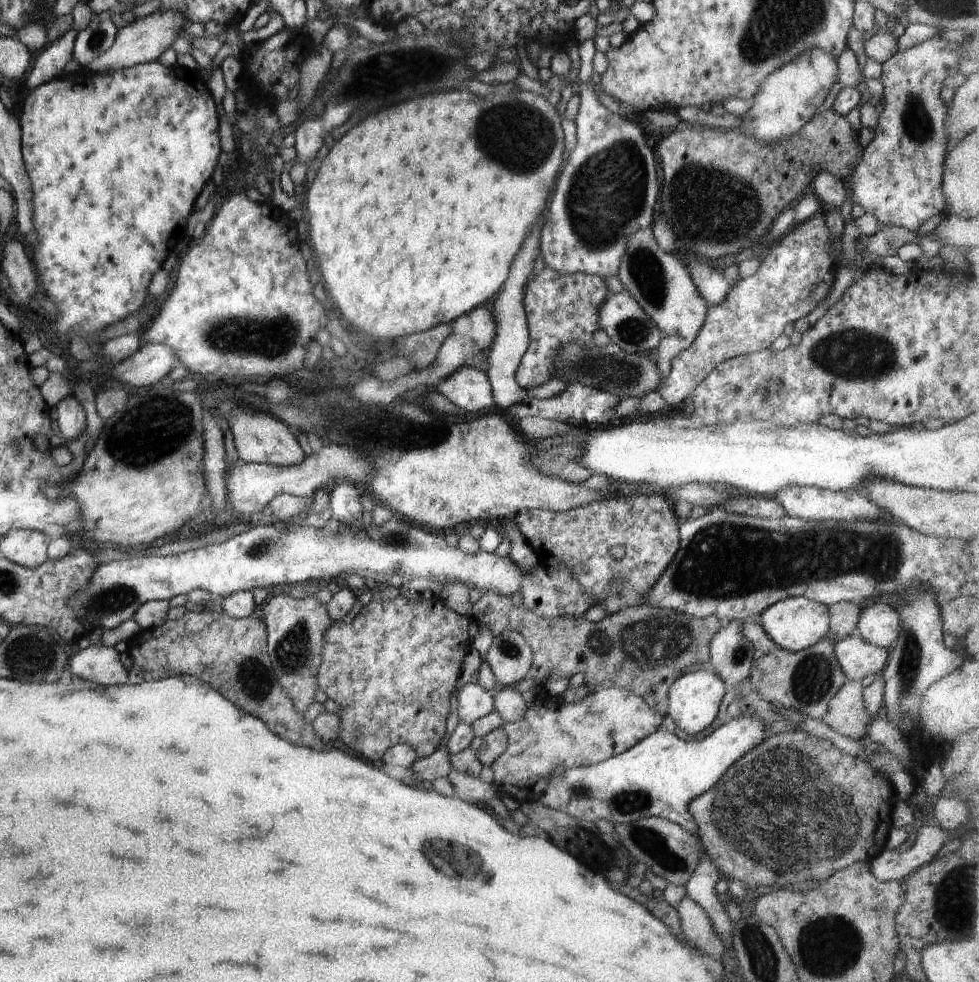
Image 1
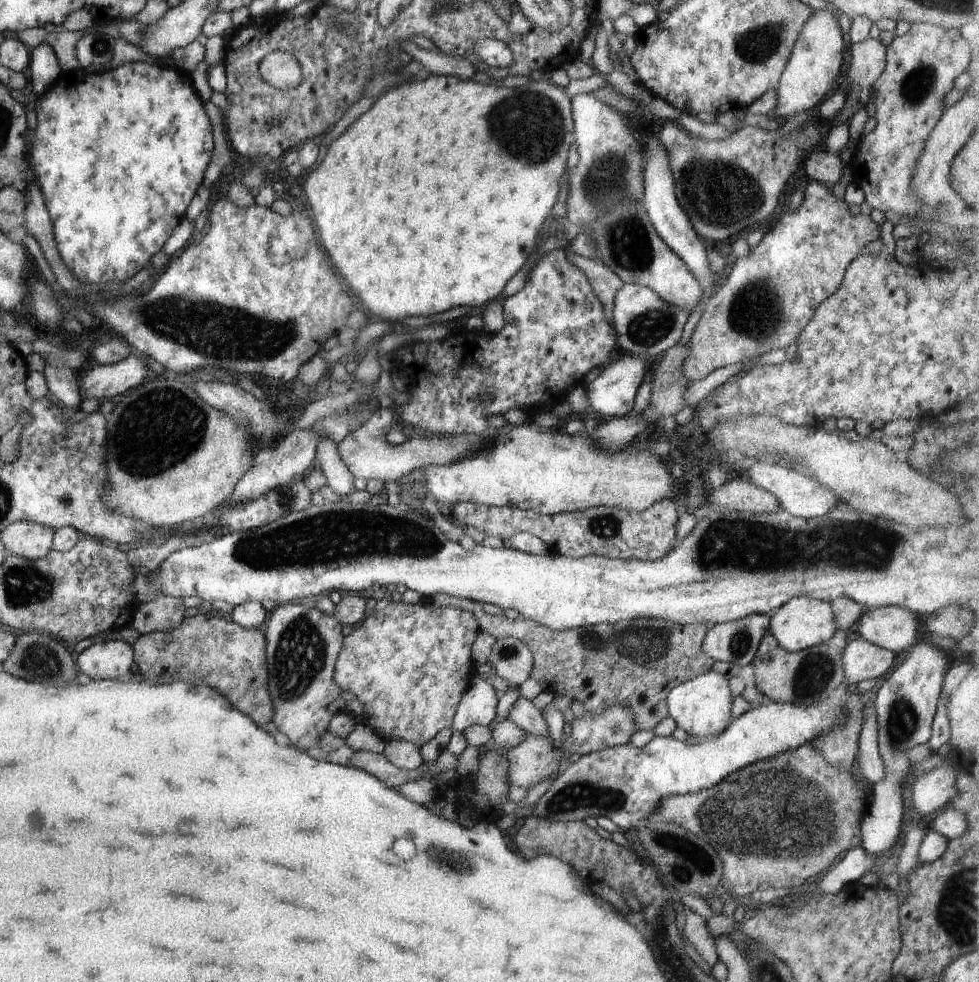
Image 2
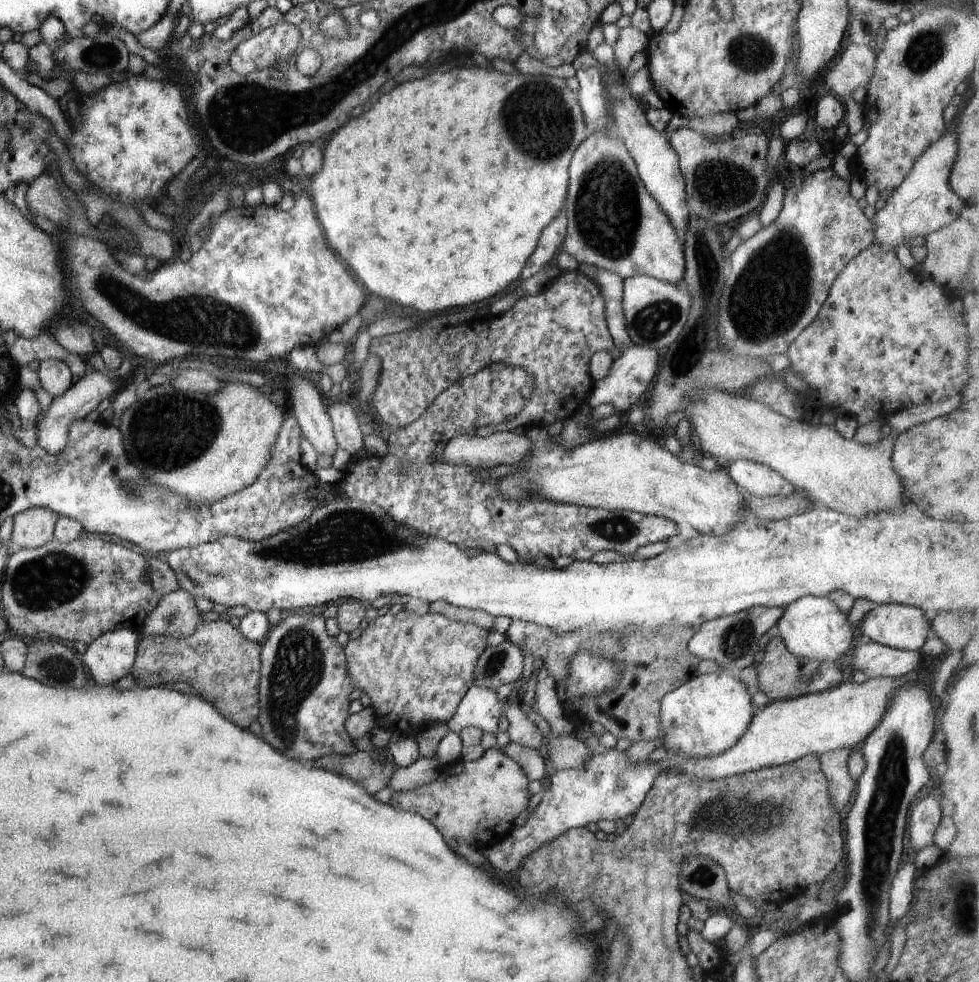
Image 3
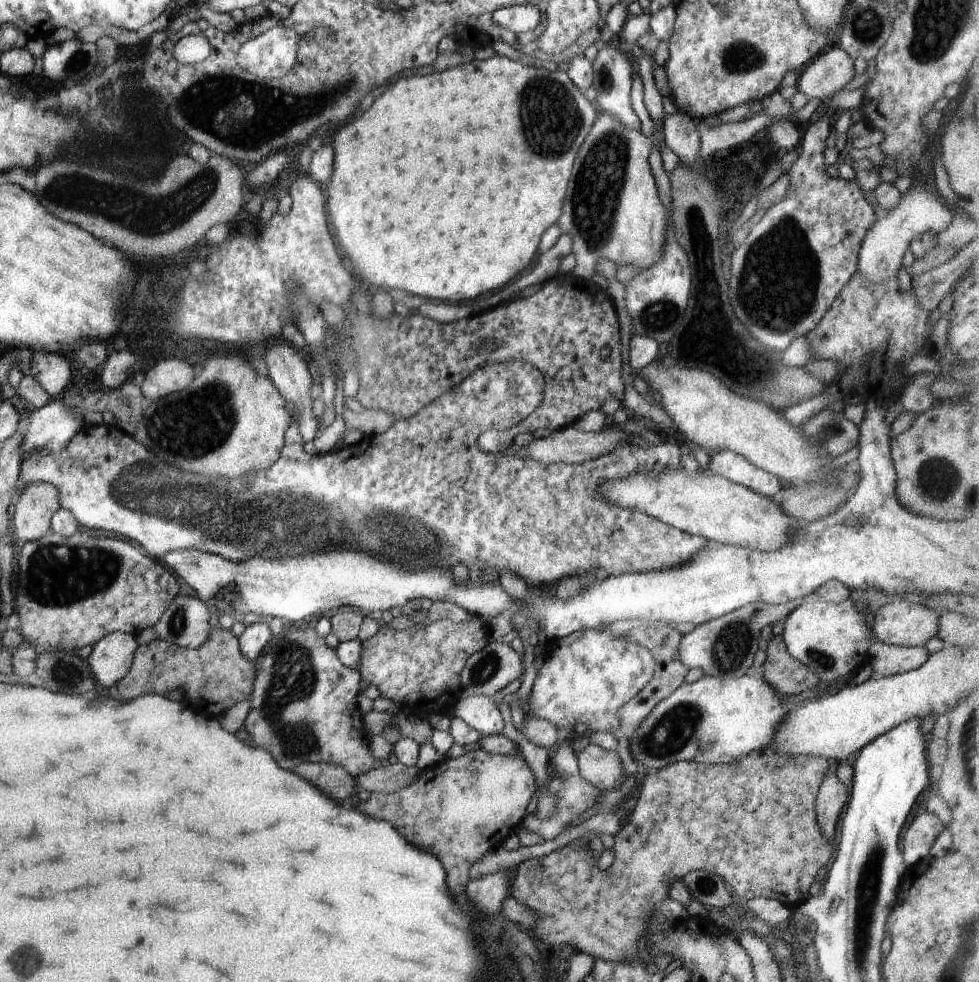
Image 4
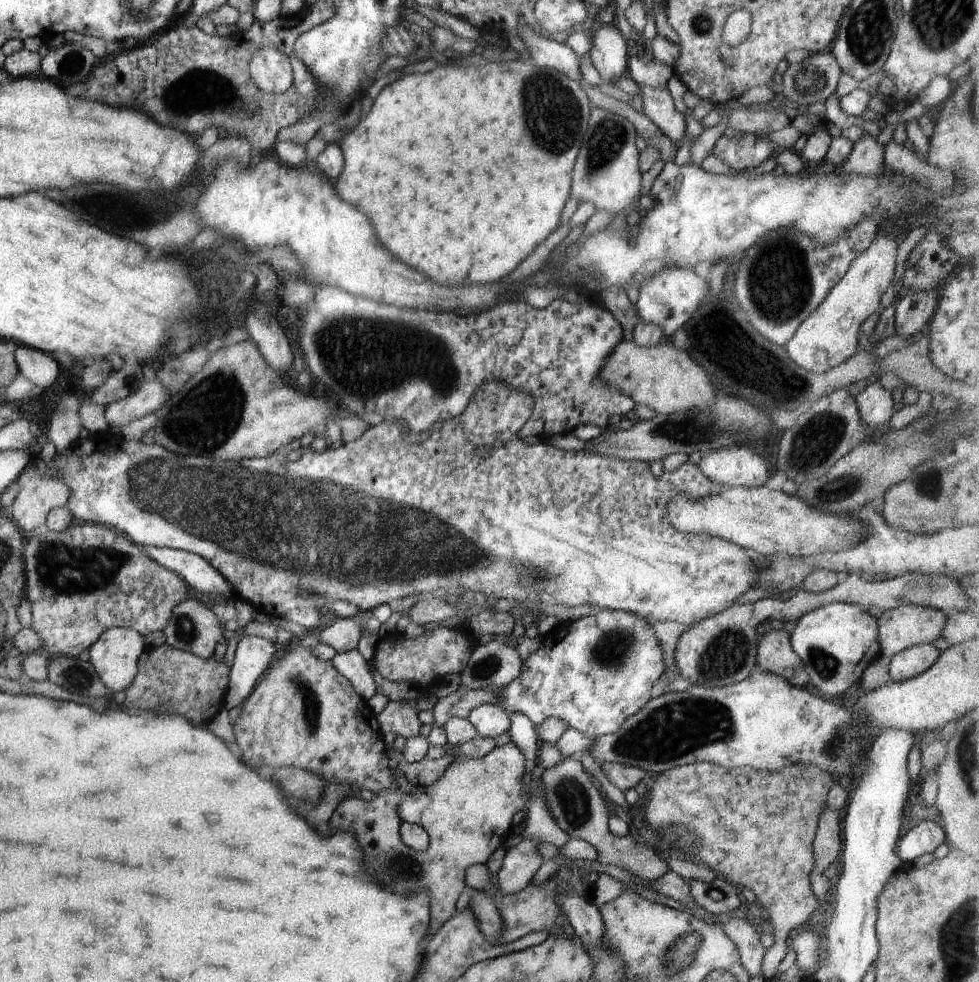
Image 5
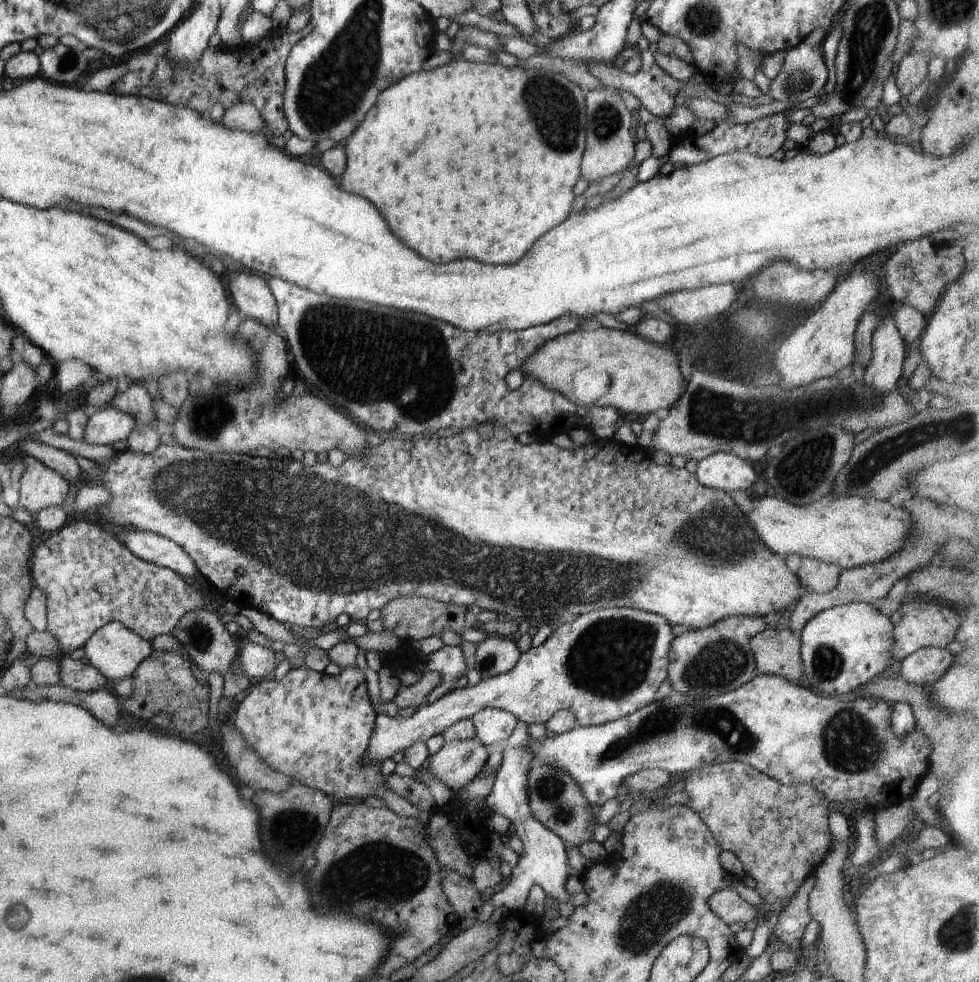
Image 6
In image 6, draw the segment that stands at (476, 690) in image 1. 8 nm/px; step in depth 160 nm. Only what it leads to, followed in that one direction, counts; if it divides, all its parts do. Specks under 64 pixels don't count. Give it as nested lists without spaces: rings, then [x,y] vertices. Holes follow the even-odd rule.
[[[487,708],[477,712],[471,719],[476,731],[476,739],[488,748],[488,744],[498,744],[506,740],[516,728],[517,718],[504,709]]]

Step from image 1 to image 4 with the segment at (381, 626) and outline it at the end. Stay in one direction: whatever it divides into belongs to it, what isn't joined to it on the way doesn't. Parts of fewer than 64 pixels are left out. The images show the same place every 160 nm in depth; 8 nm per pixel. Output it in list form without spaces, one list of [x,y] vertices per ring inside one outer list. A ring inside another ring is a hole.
[[[478,616],[461,623],[453,623],[448,619],[433,623],[427,621],[404,631],[384,626],[372,638],[362,642],[359,668],[356,670],[370,685],[378,688],[382,697],[395,700],[404,716],[412,713],[427,718],[433,713],[449,714],[461,698],[461,672],[465,662],[471,654],[482,650],[489,643],[488,634],[488,625]]]

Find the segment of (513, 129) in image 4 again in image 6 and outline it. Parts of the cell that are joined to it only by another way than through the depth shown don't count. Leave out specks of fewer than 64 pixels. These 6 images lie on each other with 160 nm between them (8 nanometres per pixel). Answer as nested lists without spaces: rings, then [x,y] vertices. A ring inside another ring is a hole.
[[[460,58],[440,68],[402,78],[400,82],[386,88],[380,98],[382,98],[380,112],[376,102],[372,110],[366,114],[366,120],[360,124],[360,128],[350,136],[348,142],[343,143],[343,148],[346,148],[348,168],[345,168],[346,172],[342,174],[340,184],[346,192],[370,200],[378,208],[378,212],[386,218],[390,230],[394,230],[394,234],[402,238],[402,242],[406,242],[406,246],[410,246],[422,258],[434,264],[452,262],[456,258],[474,258],[478,262],[490,262],[490,264],[518,262],[544,232],[548,232],[550,228],[558,226],[568,218],[575,197],[572,188],[578,176],[581,176],[580,162],[584,154],[587,122],[584,92],[566,76],[542,69],[526,70],[518,66],[506,67],[500,62],[477,63]]]

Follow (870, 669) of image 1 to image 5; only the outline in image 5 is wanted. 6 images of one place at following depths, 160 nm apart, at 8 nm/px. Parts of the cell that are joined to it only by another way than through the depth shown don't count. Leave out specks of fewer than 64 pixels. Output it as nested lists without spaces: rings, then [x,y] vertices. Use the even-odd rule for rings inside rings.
[[[920,644],[906,648],[890,658],[890,680],[904,682],[923,674],[939,660],[941,651],[934,644]]]

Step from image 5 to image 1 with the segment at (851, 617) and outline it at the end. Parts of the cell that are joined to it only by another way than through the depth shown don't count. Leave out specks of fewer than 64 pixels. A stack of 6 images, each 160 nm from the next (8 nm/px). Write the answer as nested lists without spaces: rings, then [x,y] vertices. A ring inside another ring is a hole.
[[[790,597],[767,608],[762,614],[762,628],[785,651],[795,653],[806,650],[830,635],[829,607],[806,597]]]

